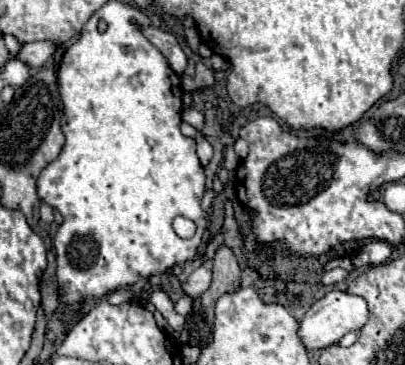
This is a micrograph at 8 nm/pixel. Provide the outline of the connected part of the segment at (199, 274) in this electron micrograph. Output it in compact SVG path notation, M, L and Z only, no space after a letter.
M203 263L189 275L189 279L181 285L181 289L191 297L201 297L209 289L209 285L211 285L211 269L209 265Z

